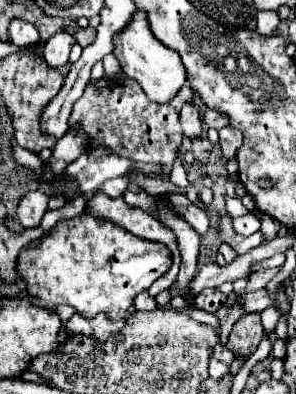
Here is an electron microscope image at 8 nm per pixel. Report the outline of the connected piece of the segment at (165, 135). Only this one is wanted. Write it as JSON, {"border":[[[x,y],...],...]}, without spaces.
{"border":[[[124,73],[114,79],[104,75],[102,79],[92,81],[84,89],[84,95],[74,103],[74,109],[70,113],[70,127],[82,125],[84,133],[90,137],[92,147],[108,147],[118,153],[118,157],[126,157],[136,163],[162,165],[166,173],[152,179],[170,181],[170,171],[182,145],[182,127],[178,115],[182,105],[190,99],[192,93],[186,85],[178,91],[178,97],[174,97],[174,101],[170,101],[168,105],[158,105],[152,103],[146,93],[142,93],[142,87],[136,81],[126,79]]]}

